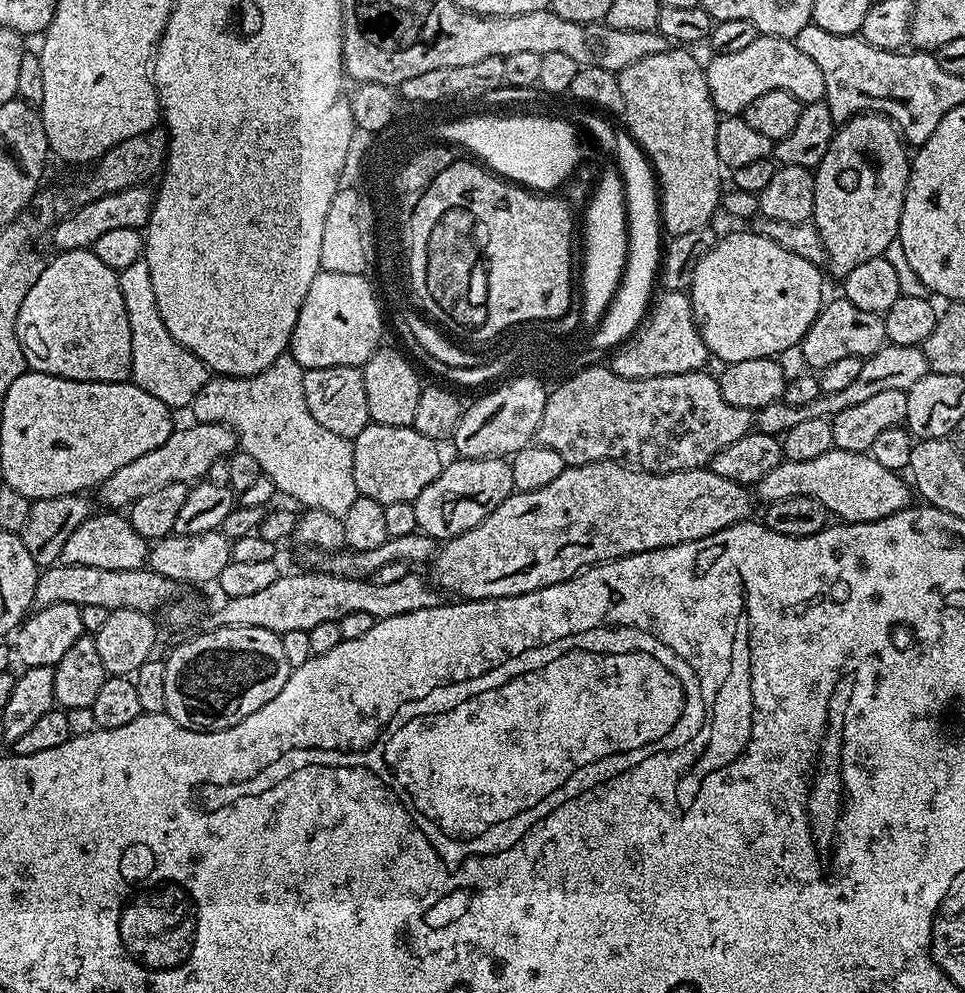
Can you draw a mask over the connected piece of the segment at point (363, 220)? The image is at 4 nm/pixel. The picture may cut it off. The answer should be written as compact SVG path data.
M337 188L330 202L330 210L326 210L326 222L322 226L321 269L334 274L363 276L373 267L376 258L375 244L375 210L367 195L360 188Z

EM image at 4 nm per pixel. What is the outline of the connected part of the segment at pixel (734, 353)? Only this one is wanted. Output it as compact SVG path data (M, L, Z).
M745 230L721 235L702 262L698 262L690 289L692 313L709 353L724 364L733 364L750 358L776 358L781 355L779 352L788 352L791 348L793 351L825 303L824 276L820 271L817 265L806 262L806 258L782 250L778 242L770 242L770 238L757 232Z

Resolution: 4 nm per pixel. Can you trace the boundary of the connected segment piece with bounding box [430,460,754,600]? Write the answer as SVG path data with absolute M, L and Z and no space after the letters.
M592 460L588 464L565 466L562 474L558 474L558 478L554 478L554 482L542 486L542 490L513 491L512 495L506 497L502 502L502 506L498 506L485 520L478 522L478 526L458 534L453 540L443 541L430 561L433 576L431 579L437 589L443 590L445 593L447 593L446 591L453 592L456 595L453 597L465 600L493 600L507 596L521 596L527 592L542 590L546 586L554 586L558 582L568 580L571 576L579 576L584 569L605 564L607 560L617 560L623 556L633 556L650 550L694 542L706 538L710 534L718 534L718 530L726 530L735 524L745 523L751 517L748 515L752 512L752 500L754 504L753 493L745 485L730 482L730 478L721 478L718 474L714 474L711 467L708 466L691 468L685 472L641 472L638 468L615 460Z

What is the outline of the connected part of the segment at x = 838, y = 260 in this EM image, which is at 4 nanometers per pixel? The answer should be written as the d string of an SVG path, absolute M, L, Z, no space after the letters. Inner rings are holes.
M866 112L858 116L853 116L844 124L839 125L834 134L834 138L830 142L830 150L826 150L826 158L822 158L822 162L814 169L816 185L814 186L814 210L812 211L811 223L815 224L820 232L820 237L824 243L824 249L828 255L827 267L832 267L840 278L848 275L850 270L854 270L854 266L858 266L862 262L866 262L870 258L878 258L885 255L891 244L897 243L900 235L900 219L902 218L902 210L904 209L904 195L908 189L908 174L910 171L910 148L903 136L900 135L900 129L892 123L886 116L880 115L879 112Z

